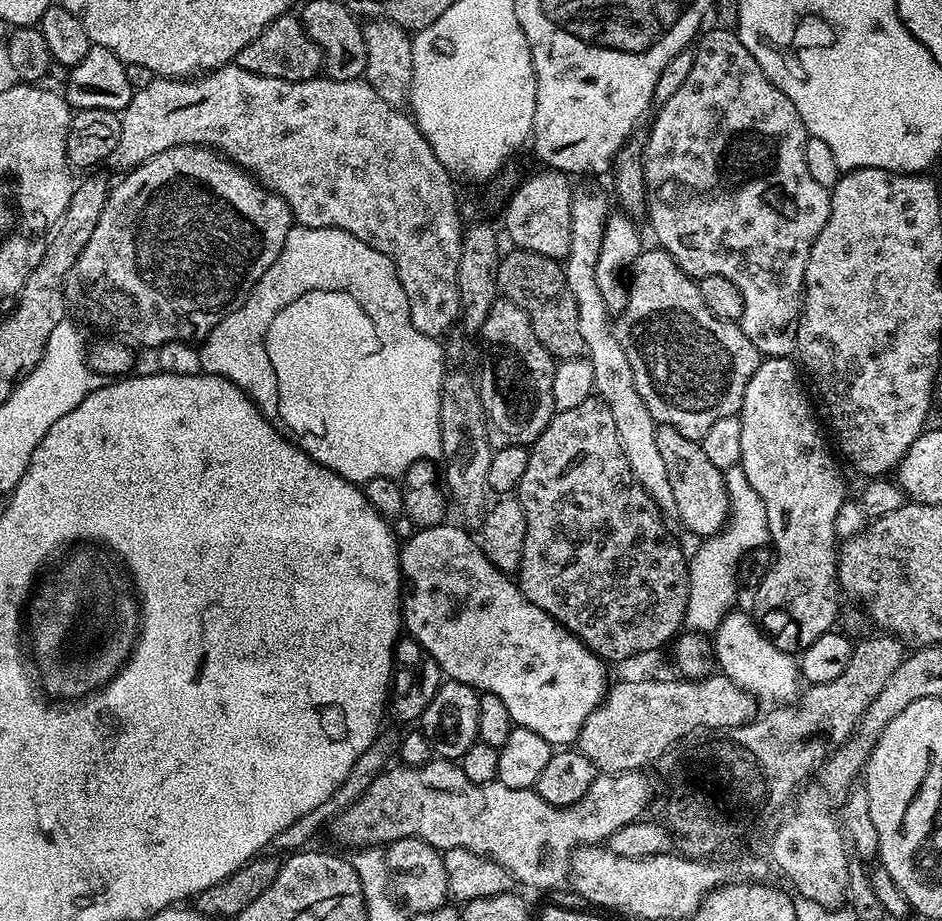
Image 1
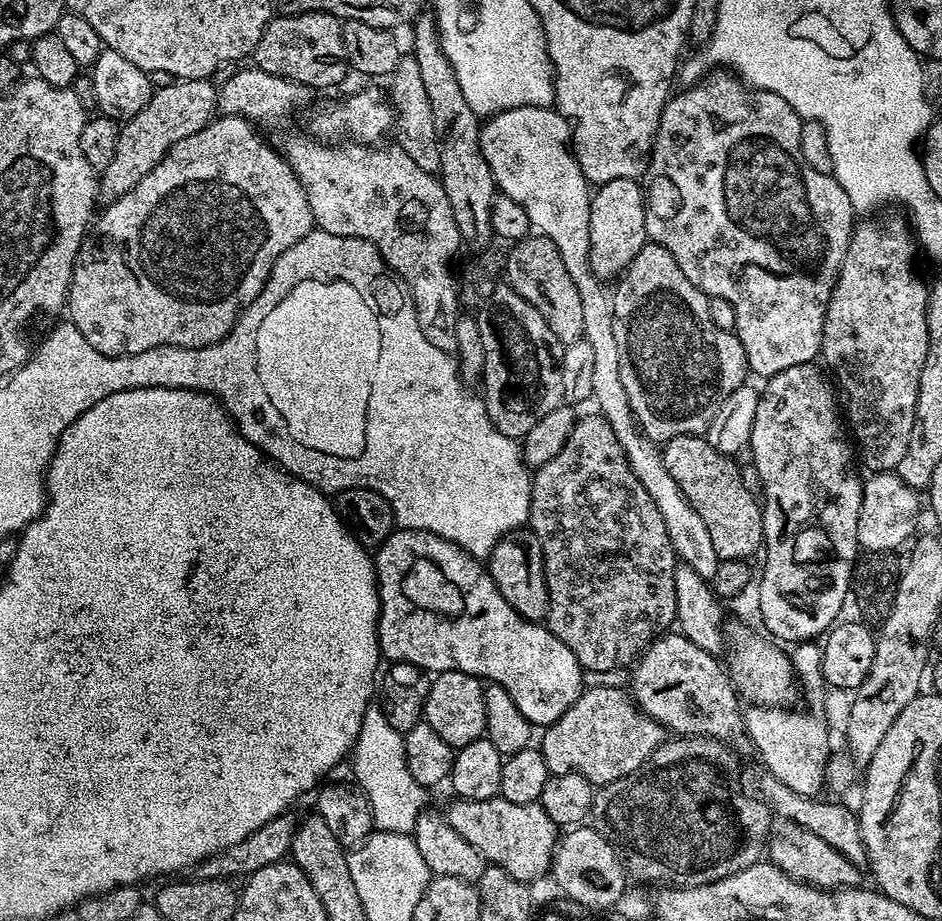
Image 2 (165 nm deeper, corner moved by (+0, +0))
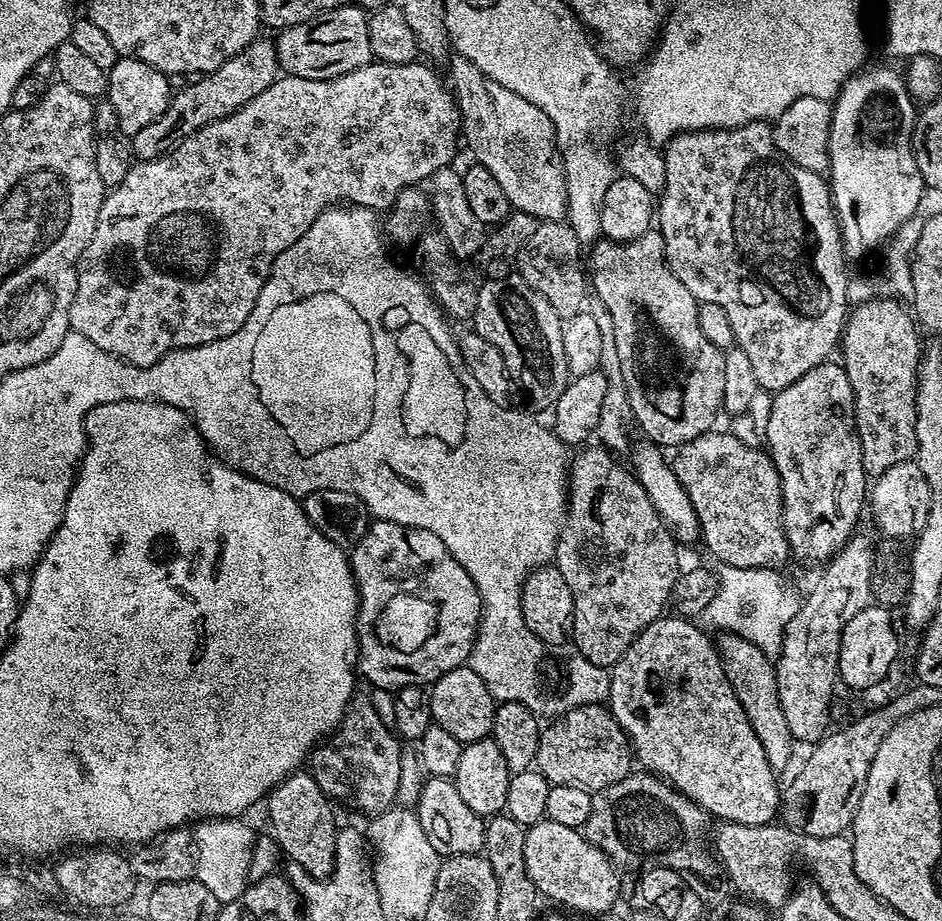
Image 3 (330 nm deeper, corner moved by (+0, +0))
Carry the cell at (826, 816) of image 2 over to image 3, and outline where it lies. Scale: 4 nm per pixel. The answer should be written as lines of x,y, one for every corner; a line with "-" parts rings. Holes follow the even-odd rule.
668,614
654,621
650,626
646,626
646,630
642,630
642,634
628,647
626,654
622,654
619,662
613,664
610,669
612,681
606,701
607,707
610,709
612,717
619,722
622,730
628,736
628,743
632,745
632,751
639,767
668,781
673,788
680,791
683,799
691,802
697,809
703,810
709,817
717,816
717,821
720,822
740,823
746,826
773,823
781,811
782,788
780,784
776,785
777,773
772,771
770,762
766,762
766,750
762,750
762,742
758,742
758,738
754,734
754,726
750,726
750,722
746,718
746,710
742,710
742,702
738,702
738,698
726,678
724,664
720,661
720,654
716,651
715,643
711,639
708,641
708,636
702,629
695,628
690,621
684,619
688,618

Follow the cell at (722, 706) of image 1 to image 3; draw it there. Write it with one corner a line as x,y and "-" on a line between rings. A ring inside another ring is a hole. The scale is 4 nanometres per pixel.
583,704
577,708
567,709
552,725
545,727
540,734
538,754
535,767
548,780
551,785
578,786
597,792
614,782
622,782
634,768
634,753
632,745
628,743
628,736
622,726
612,717
611,711
604,704

